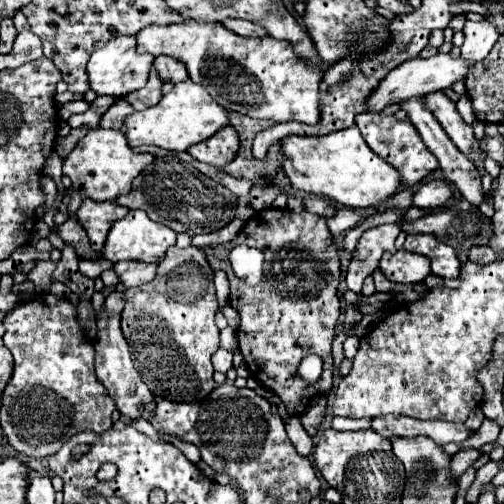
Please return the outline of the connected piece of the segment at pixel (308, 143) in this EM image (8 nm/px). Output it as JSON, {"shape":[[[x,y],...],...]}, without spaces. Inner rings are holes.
{"shape":[[[356,126],[324,136],[288,136],[282,142],[282,168],[294,190],[330,198],[348,208],[370,208],[388,200],[400,186],[394,166],[376,156]]]}

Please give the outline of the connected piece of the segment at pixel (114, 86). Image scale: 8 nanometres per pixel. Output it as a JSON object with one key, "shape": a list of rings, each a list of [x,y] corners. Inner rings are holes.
{"shape":[[[118,36],[90,56],[90,60],[88,60],[90,88],[94,92],[106,94],[106,96],[126,96],[128,92],[144,88],[152,62],[154,62],[152,54],[136,52],[136,36]]]}

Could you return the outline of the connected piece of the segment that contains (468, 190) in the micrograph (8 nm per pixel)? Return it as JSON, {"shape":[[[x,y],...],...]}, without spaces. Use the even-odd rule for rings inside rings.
{"shape":[[[410,98],[410,100],[406,100],[406,102],[400,102],[398,106],[408,114],[408,120],[410,120],[410,122],[416,126],[416,130],[420,132],[420,136],[422,136],[426,148],[438,158],[444,176],[460,190],[460,194],[462,194],[468,202],[472,202],[474,206],[480,206],[480,204],[482,204],[482,198],[484,198],[484,192],[482,192],[480,174],[478,174],[476,166],[474,166],[464,154],[460,154],[460,150],[456,150],[456,146],[454,146],[452,140],[446,136],[446,132],[442,130],[442,126],[436,122],[436,118],[432,116],[432,112],[422,104],[422,98]]]}

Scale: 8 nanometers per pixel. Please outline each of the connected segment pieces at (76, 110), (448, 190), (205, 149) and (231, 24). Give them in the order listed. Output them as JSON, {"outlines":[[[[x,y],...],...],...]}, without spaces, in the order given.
{"outlines":[[[[85,100],[68,102],[61,106],[59,118],[62,122],[67,122],[71,115],[83,113],[89,108],[89,106],[89,103],[87,103]]],[[[430,180],[414,192],[412,204],[420,210],[432,210],[444,206],[452,196],[452,186],[446,180]]],[[[226,126],[226,128],[218,130],[212,138],[208,138],[196,146],[190,146],[188,154],[200,162],[222,168],[224,164],[234,160],[234,156],[238,154],[238,148],[240,148],[238,132],[232,126]]],[[[222,20],[222,24],[228,28],[228,30],[232,30],[232,32],[236,32],[236,34],[240,34],[240,36],[258,36],[258,38],[262,38],[262,36],[268,36],[268,32],[262,28],[262,26],[258,26],[258,24],[254,24],[254,22],[248,22],[248,20]]]]}

